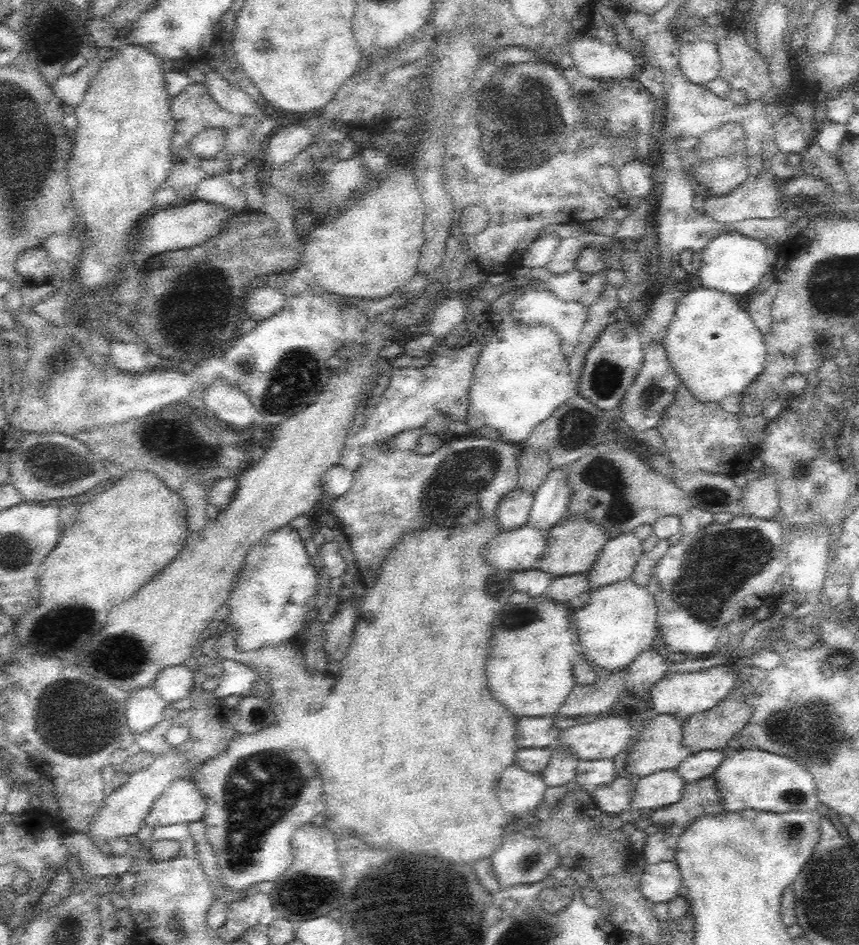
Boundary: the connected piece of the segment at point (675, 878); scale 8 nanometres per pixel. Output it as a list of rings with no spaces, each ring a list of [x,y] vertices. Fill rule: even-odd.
[[[675,861],[647,864],[640,876],[640,893],[652,903],[668,902],[678,894],[682,877]]]

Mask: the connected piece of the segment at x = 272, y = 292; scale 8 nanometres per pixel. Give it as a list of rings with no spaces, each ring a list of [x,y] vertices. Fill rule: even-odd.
[[[260,286],[256,288],[254,292],[248,292],[246,296],[246,314],[250,319],[255,320],[256,322],[266,320],[268,316],[276,314],[280,310],[284,302],[285,296],[274,288],[274,286]]]

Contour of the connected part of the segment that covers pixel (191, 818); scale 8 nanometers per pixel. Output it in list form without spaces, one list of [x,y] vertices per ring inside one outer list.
[[[182,776],[170,782],[154,801],[150,813],[144,819],[144,826],[172,826],[196,822],[203,819],[206,811],[206,798],[190,776]]]

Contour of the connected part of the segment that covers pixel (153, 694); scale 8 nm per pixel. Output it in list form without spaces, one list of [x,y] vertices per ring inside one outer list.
[[[153,686],[131,692],[125,704],[128,727],[136,734],[148,732],[156,723],[163,720],[162,712],[166,706],[166,700]]]

